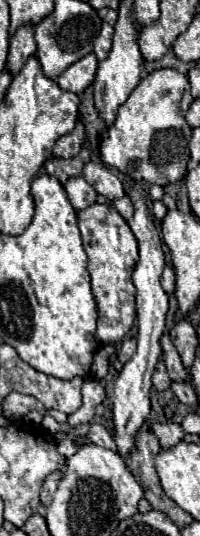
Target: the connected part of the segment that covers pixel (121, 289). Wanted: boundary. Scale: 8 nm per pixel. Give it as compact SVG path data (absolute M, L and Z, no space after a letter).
M94 203L78 213L78 227L88 255L88 273L92 277L92 293L98 303L98 331L102 343L118 343L130 329L136 317L132 271L138 261L138 243L128 223L112 205Z

